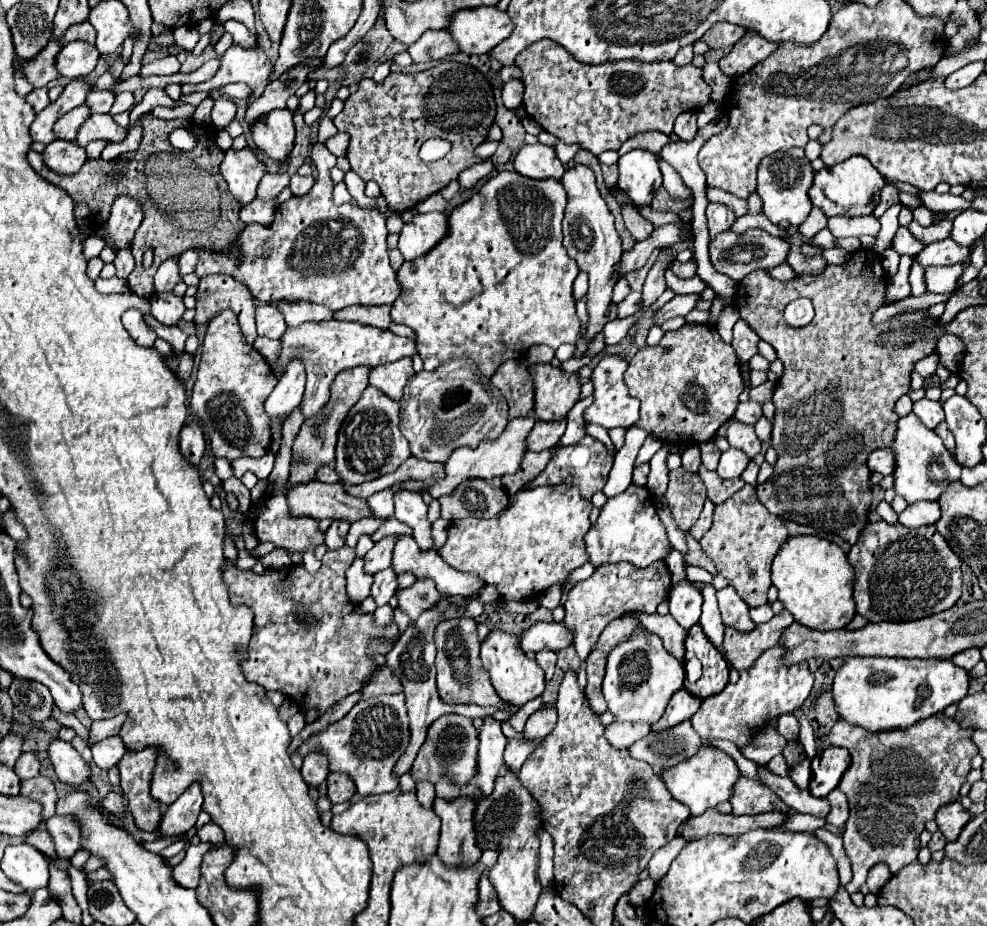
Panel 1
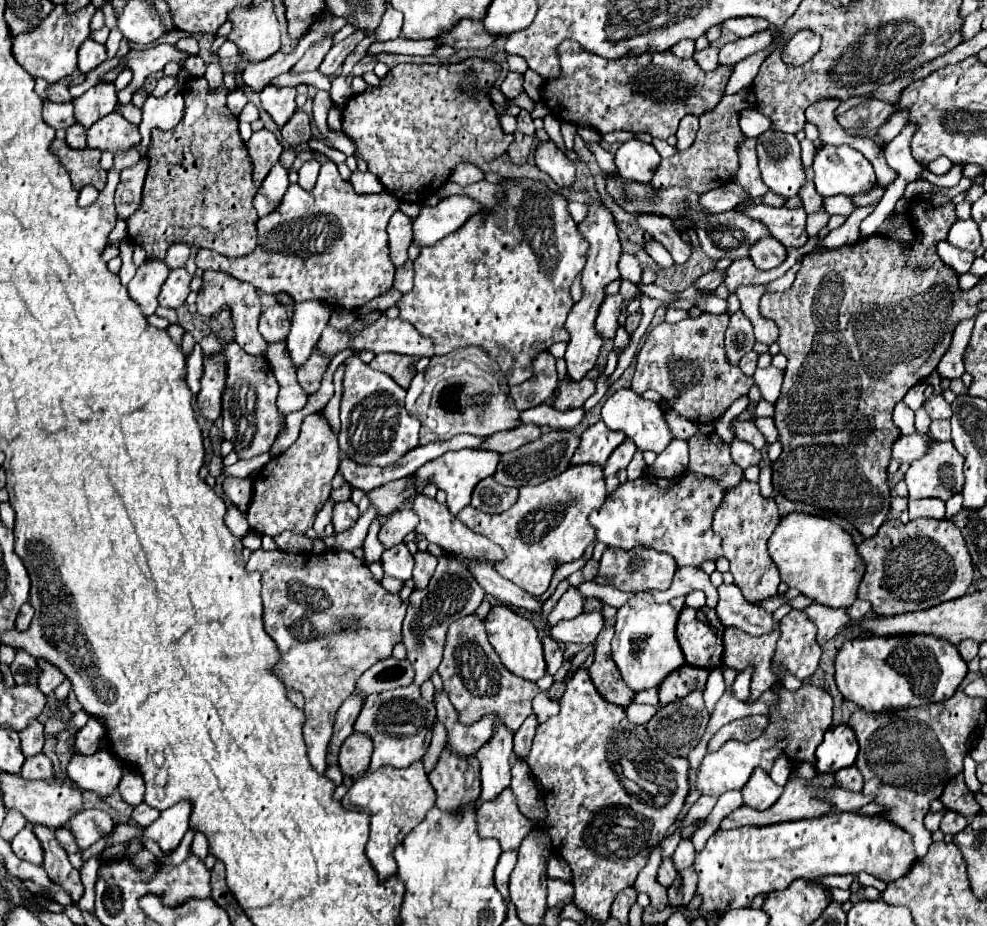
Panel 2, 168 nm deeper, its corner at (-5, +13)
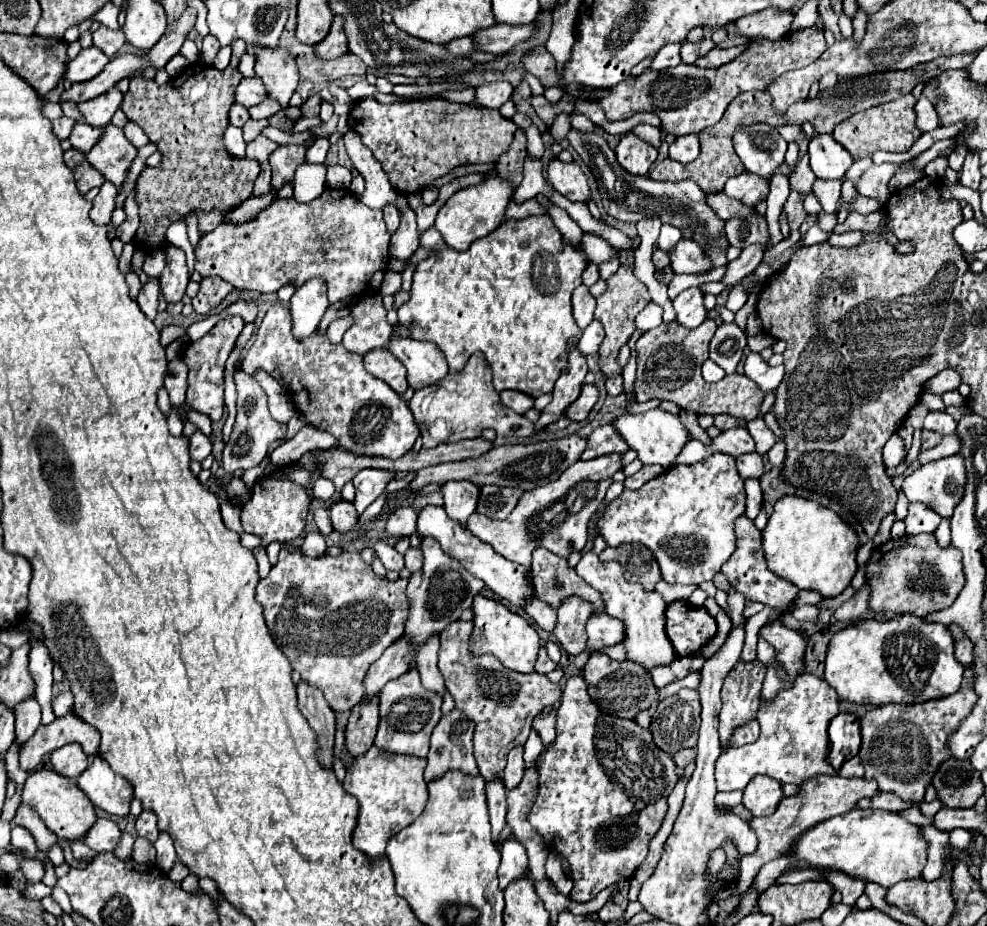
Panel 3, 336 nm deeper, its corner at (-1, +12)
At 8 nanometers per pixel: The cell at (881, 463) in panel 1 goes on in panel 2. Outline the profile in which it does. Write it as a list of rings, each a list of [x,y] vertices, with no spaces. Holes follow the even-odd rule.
[[[921,434],[899,436],[899,440],[893,444],[893,458],[911,464],[929,452],[929,444],[931,444],[929,436]]]

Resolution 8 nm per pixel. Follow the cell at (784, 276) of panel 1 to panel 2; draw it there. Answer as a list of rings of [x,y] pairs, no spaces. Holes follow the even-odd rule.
[[[763,236],[749,248],[749,256],[759,270],[771,270],[783,264],[787,252],[781,248],[781,244],[777,244],[777,240],[773,240],[773,236]]]

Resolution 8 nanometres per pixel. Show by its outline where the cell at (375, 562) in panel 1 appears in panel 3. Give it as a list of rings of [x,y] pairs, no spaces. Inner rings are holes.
[[[399,507],[389,515],[385,533],[397,539],[407,537],[415,533],[415,521],[417,521],[417,511],[413,511],[413,507]]]

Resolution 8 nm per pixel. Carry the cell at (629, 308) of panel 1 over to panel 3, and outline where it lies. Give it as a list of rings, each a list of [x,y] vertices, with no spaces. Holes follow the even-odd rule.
[[[593,319],[593,321],[589,323],[589,327],[583,329],[583,335],[581,335],[581,339],[579,339],[579,349],[581,349],[581,353],[585,353],[585,355],[597,353],[597,349],[601,347],[603,337],[605,337],[605,333],[603,333],[603,329],[601,329],[601,323],[599,323],[597,319]]]

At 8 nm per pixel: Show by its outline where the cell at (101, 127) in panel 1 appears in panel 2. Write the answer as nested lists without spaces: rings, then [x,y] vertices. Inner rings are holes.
[[[113,112],[105,116],[105,120],[97,120],[87,130],[87,144],[89,148],[109,150],[109,152],[127,152],[141,144],[141,136],[137,126],[129,124],[121,114]]]

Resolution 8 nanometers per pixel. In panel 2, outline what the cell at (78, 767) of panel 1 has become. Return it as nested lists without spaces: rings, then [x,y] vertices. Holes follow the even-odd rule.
[[[107,750],[95,752],[93,756],[75,754],[67,766],[67,776],[75,786],[105,798],[117,790],[123,776],[123,764]]]

